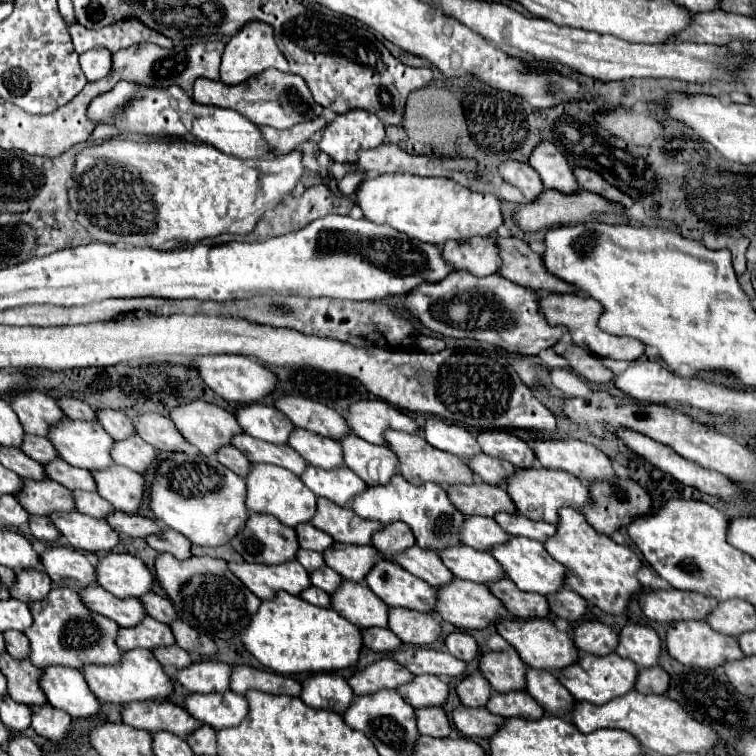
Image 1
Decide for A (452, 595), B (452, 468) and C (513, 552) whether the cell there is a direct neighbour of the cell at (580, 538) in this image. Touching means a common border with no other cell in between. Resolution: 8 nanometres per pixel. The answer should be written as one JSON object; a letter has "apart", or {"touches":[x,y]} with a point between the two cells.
{"A":"apart","B":"apart","C":{"touches":[557,562]}}

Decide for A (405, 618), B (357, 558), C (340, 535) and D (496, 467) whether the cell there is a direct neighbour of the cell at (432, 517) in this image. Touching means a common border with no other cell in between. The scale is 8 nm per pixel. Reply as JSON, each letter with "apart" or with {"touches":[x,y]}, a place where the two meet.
{"A":"apart","B":"apart","C":{"touches":[365,517]},"D":"apart"}

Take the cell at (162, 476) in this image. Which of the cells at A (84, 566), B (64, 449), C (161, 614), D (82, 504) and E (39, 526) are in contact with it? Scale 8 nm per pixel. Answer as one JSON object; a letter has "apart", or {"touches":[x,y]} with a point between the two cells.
{"A":"apart","B":"apart","C":"apart","D":"apart","E":"apart"}

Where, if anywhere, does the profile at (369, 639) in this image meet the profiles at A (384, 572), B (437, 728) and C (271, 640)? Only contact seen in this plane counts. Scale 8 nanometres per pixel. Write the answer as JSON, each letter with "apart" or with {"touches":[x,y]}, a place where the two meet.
{"A":"apart","B":"apart","C":{"touches":[361,637]}}

